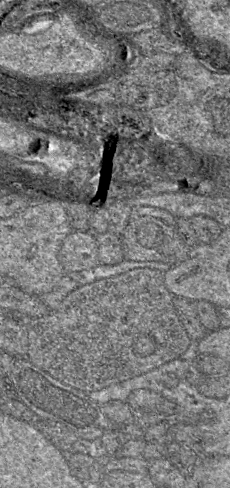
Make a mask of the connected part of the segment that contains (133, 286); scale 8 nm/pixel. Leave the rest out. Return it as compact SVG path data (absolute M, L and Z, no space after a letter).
M150 268L133 269L117 276L104 278L88 285L84 285L69 293L57 310L50 311L50 313L44 317L25 320L29 341L26 358L32 364L46 371L55 379L84 392L99 391L112 384L145 374L165 363L179 358L191 344L191 338L188 336L173 305L173 297L174 296L165 286L164 273Z

